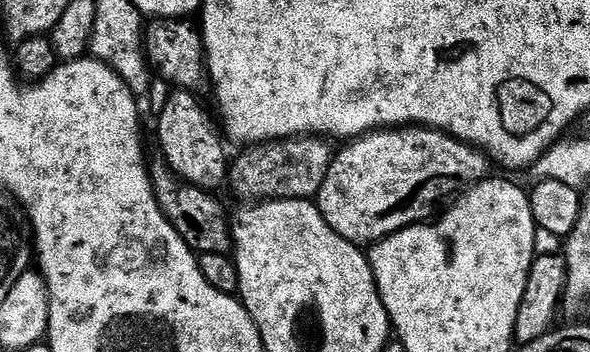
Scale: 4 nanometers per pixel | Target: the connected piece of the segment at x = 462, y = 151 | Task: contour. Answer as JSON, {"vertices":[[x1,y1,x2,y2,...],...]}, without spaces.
{"vertices":[[420,126,370,132,358,136,342,148,345,149,333,161,328,161,326,177,323,178,322,186,315,197,315,205,333,232,338,232,343,239,358,246,372,246,390,236,392,232,408,228,410,224,422,223,434,215,433,207,441,196,441,188,455,183,456,180,480,182,486,179,488,172,485,171,491,168,490,161,470,145,463,144,443,132,434,132]]}

